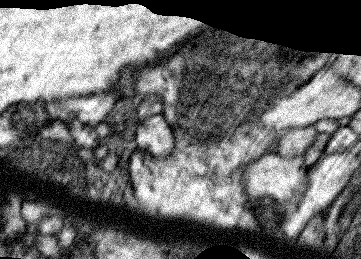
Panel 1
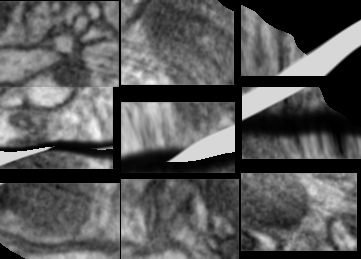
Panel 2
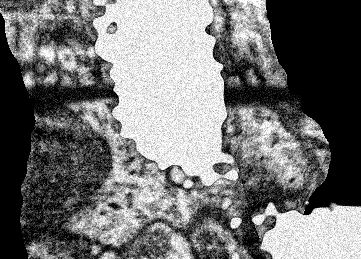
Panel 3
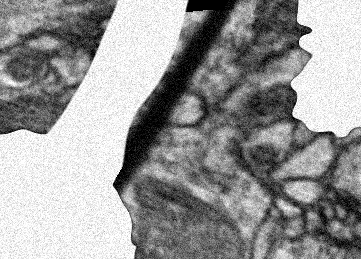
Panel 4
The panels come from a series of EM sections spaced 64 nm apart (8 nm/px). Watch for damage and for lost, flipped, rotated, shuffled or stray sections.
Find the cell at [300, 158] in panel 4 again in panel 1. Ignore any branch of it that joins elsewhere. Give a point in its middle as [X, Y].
[332, 175]

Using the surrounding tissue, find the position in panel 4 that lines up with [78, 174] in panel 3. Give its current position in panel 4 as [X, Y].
[202, 225]

